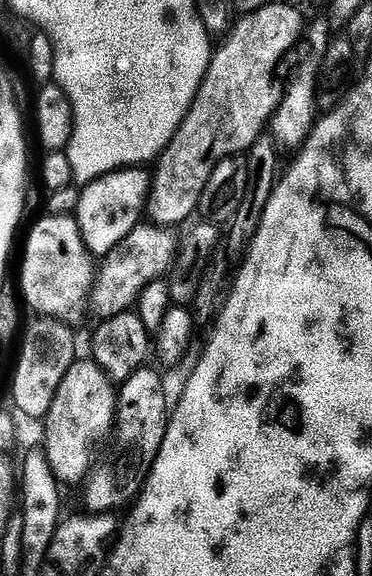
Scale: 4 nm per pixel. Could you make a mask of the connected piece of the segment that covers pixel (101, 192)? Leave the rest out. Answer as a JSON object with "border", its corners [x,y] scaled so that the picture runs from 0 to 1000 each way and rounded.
{"border":[[[336,290],[247,314],[215,328],[215,352],[202,375],[223,418],[250,444],[285,446],[366,398],[384,378],[395,352],[403,307],[376,290]]]}

